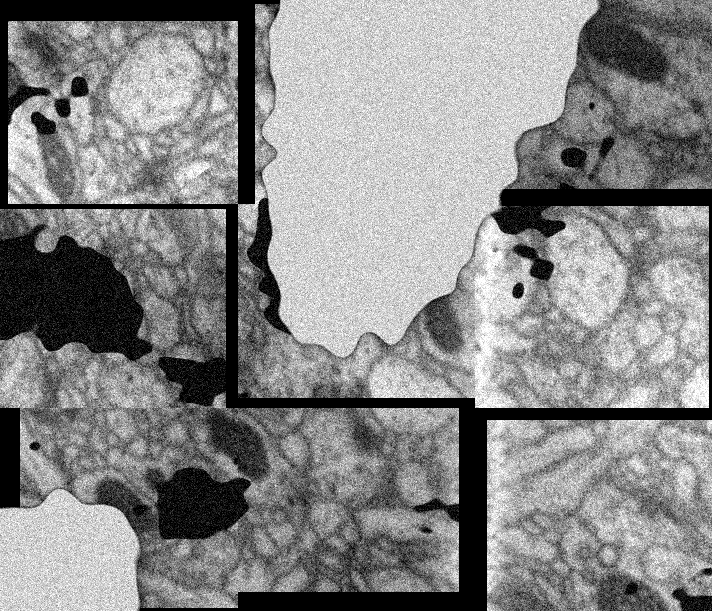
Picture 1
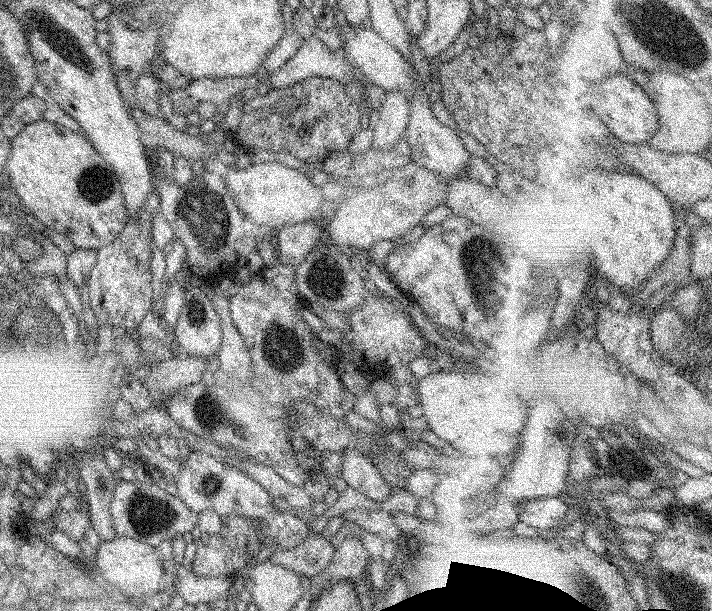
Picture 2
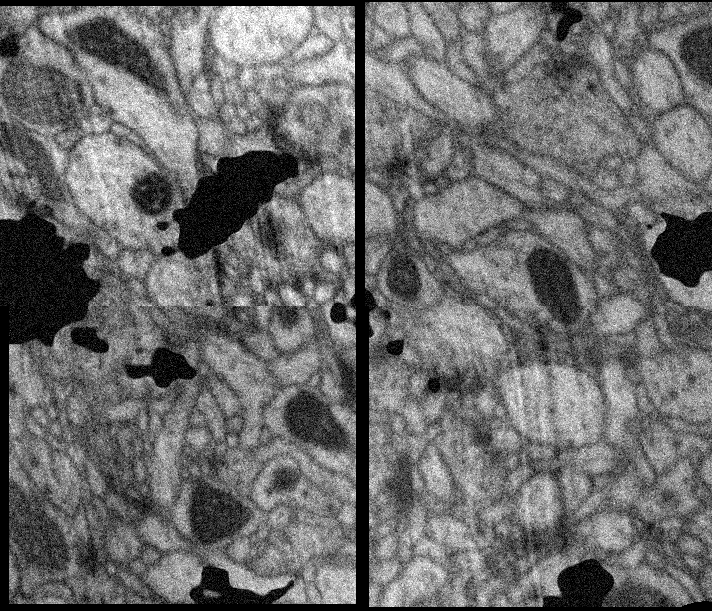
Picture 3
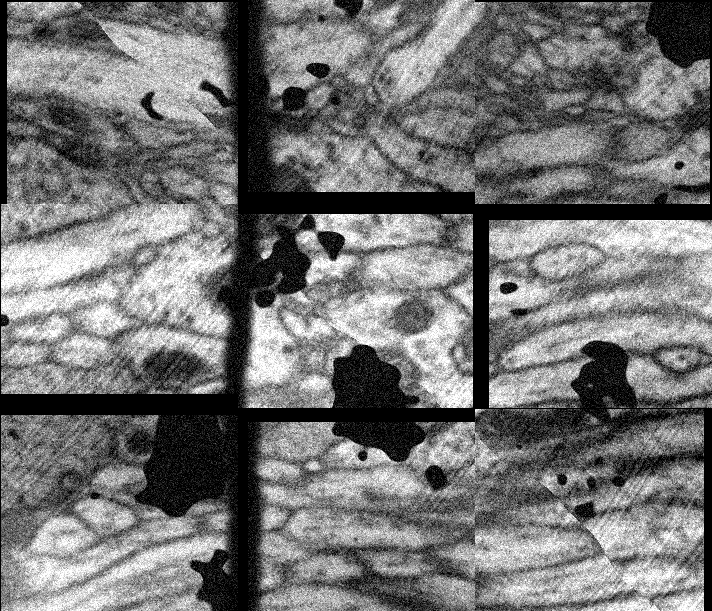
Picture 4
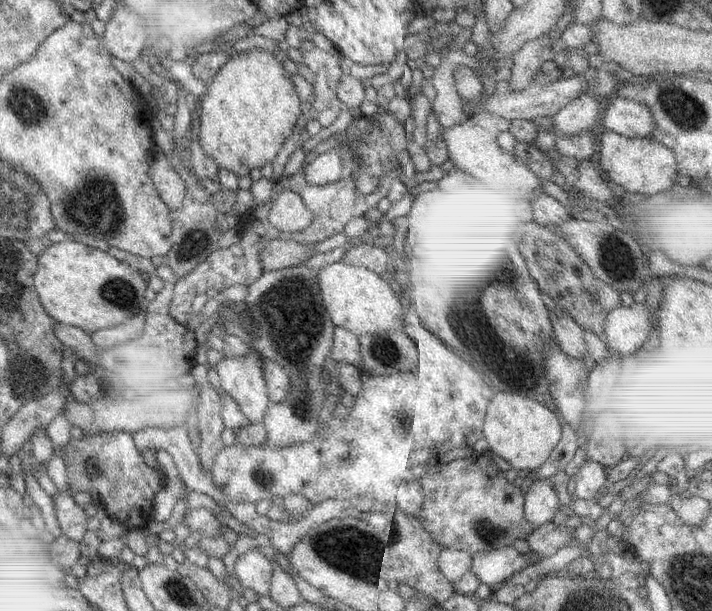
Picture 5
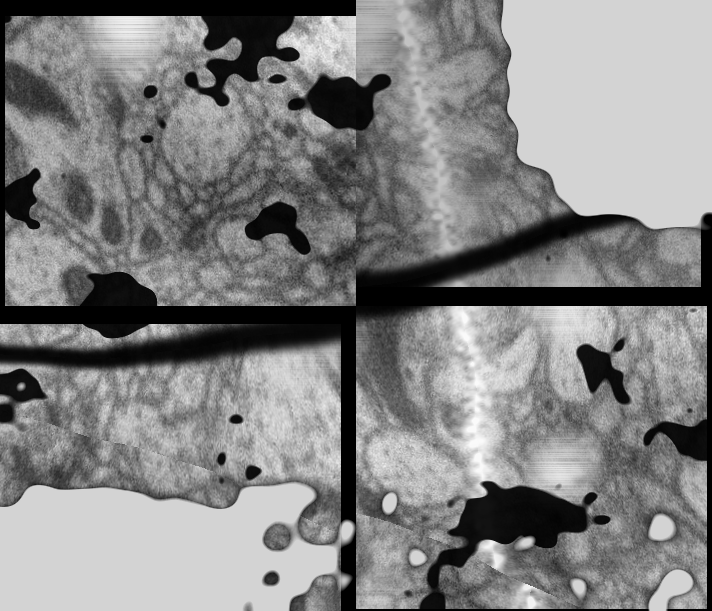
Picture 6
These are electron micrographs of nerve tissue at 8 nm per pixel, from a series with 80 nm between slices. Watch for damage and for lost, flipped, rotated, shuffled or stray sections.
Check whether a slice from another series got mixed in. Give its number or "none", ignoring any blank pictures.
4

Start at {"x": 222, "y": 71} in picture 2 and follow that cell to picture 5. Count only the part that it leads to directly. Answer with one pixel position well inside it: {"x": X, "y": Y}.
{"x": 249, "y": 110}

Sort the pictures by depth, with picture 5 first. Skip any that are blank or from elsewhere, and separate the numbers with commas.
5, 6, 1, 3, 2

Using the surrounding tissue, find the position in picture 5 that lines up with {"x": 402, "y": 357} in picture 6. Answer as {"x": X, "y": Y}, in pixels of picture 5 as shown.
{"x": 489, "y": 325}

